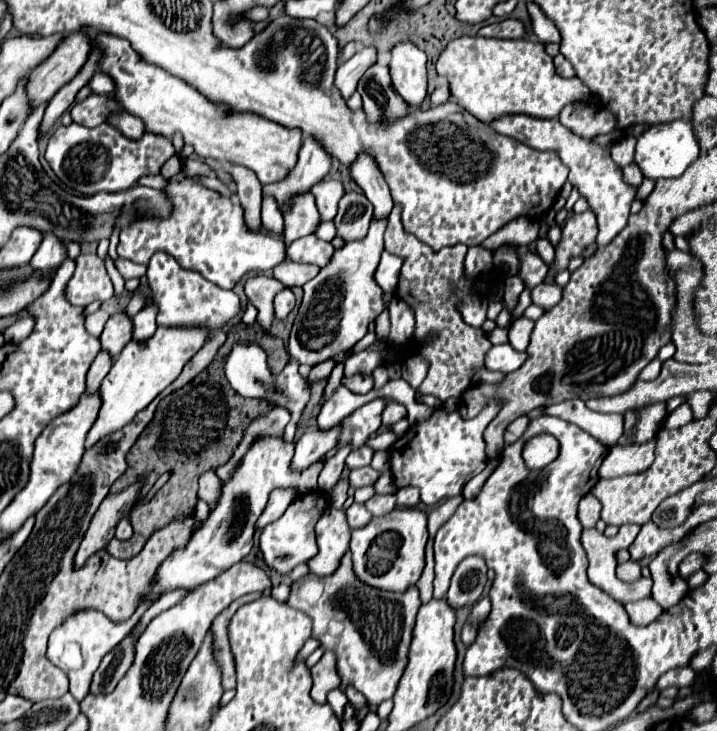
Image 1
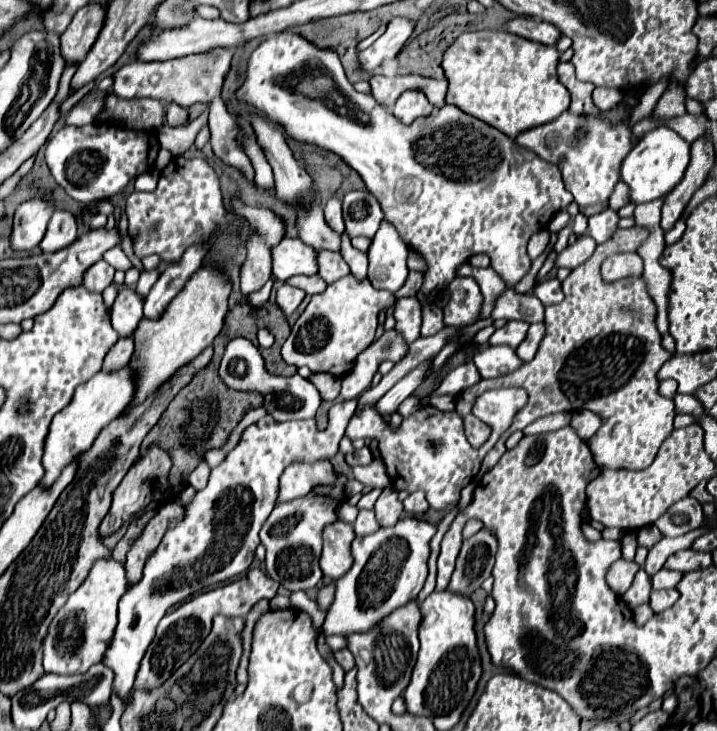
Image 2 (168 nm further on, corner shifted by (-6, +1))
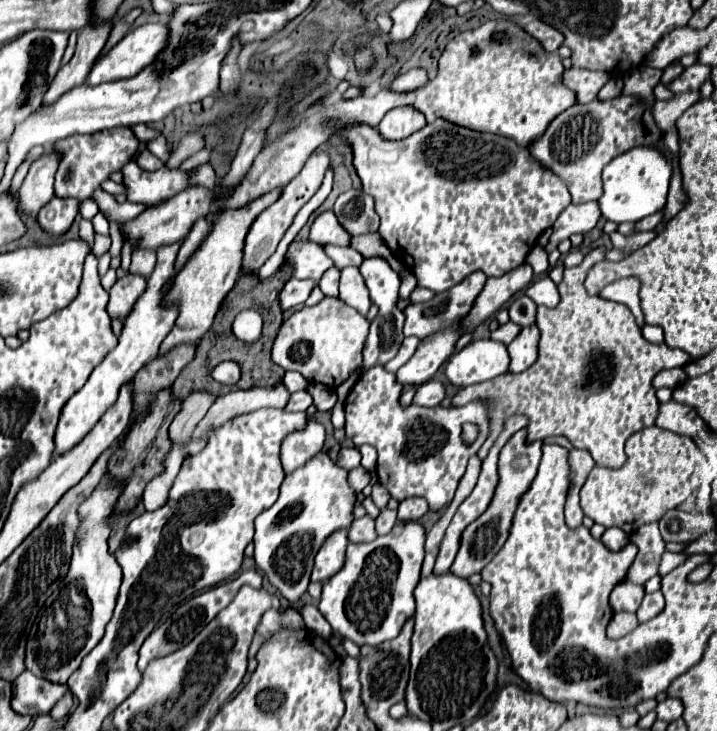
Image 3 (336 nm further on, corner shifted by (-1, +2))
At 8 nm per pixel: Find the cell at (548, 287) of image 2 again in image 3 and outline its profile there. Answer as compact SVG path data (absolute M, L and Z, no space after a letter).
M550 277L534 281L528 289L526 295L536 303L544 307L556 307L558 305L558 289Z

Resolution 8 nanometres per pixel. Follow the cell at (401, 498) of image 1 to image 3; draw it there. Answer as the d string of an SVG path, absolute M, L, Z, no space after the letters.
M422 497L404 499L398 507L398 521L418 521L424 513L428 513L428 503Z

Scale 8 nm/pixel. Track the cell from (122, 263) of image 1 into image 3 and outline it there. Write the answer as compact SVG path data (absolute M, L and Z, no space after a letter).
M96 235L96 237L94 237L92 253L94 253L96 257L100 257L100 255L106 253L108 249L110 249L110 237L106 237L106 235Z

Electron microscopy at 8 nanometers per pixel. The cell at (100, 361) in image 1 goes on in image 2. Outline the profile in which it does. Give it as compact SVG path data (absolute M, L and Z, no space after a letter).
M119 338L113 348L109 350L109 354L103 360L103 372L115 372L121 370L123 364L129 362L129 356L133 354L133 340L131 338Z

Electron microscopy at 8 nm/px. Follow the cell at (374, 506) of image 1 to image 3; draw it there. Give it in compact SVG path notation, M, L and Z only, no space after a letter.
M382 509L378 519L376 519L376 533L378 535L384 535L388 533L396 523L396 511L390 511L390 509Z

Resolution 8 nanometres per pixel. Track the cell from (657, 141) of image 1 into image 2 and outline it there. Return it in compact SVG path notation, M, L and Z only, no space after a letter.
M659 126L647 132L621 164L621 180L631 188L631 202L643 204L669 194L685 174L685 168L689 164L689 148L691 144L667 126Z

